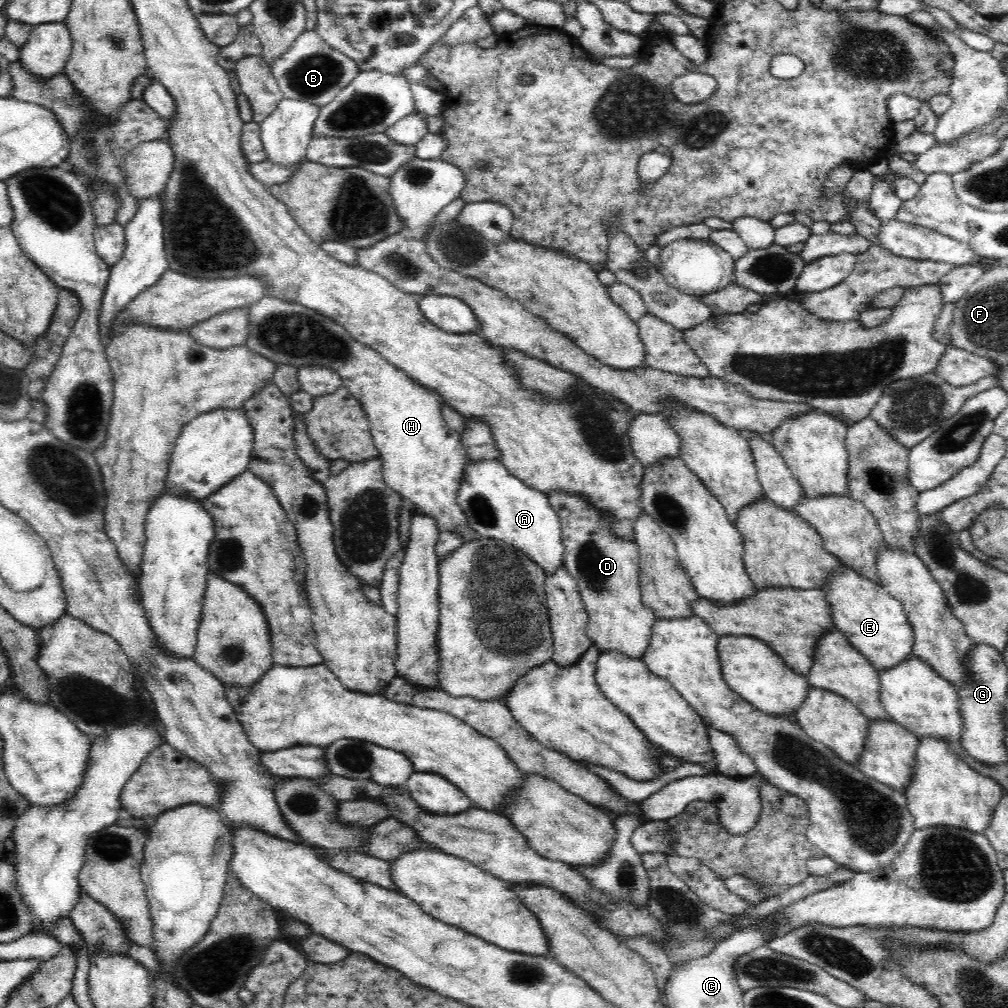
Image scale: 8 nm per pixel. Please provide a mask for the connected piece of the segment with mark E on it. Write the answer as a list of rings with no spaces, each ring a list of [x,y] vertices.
[[[840,562],[820,588],[830,603],[832,621],[850,645],[864,655],[877,670],[886,670],[913,654],[914,632],[902,603],[880,583],[862,577],[858,571]]]

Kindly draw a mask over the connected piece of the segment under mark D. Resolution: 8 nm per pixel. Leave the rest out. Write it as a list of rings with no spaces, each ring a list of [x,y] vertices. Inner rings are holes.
[[[559,488],[546,494],[561,522],[564,566],[576,580],[588,613],[588,637],[600,652],[616,650],[640,659],[649,648],[656,615],[644,604],[641,595],[636,540],[616,535],[614,515],[596,509],[583,494]]]

